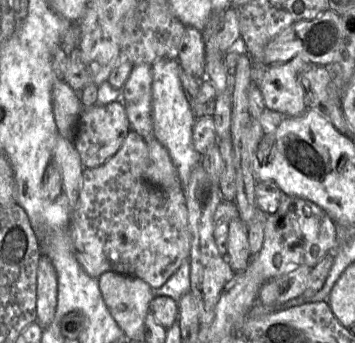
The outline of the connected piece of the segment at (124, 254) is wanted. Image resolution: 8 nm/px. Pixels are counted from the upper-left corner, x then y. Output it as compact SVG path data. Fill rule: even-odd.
M148 64L134 65L120 92L121 96L119 100L124 105L131 131L125 138L119 151L108 161L102 165L83 170L79 198L73 212L70 214L69 233L76 259L89 276L98 278L104 272L114 271L124 275L137 277L146 282L153 289L156 289L162 286L176 272L184 260L188 260L192 239L188 222L188 210L184 197L184 191L181 185L161 187L152 183L147 177L147 167L149 166L150 157L145 139L151 139L154 137L152 120L152 66Z

